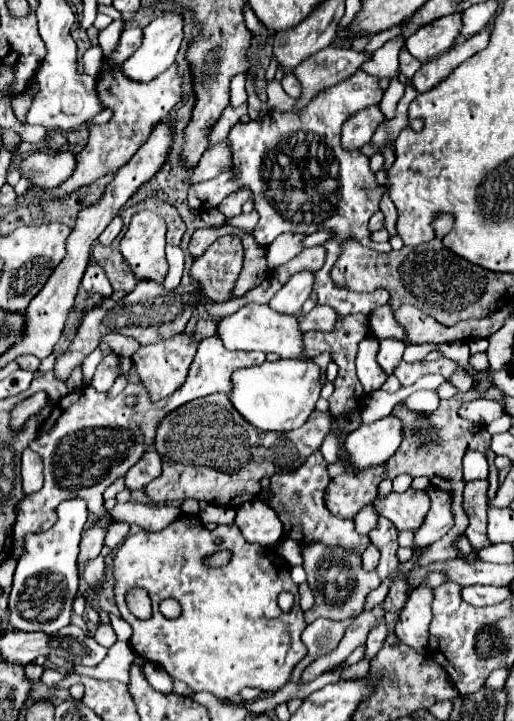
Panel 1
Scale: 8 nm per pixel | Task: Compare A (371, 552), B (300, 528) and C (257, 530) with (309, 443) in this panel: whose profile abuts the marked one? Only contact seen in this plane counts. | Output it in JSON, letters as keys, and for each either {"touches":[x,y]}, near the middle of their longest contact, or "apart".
{"A":"apart","B":{"touches":[297,467]},"C":{"touches":[246,502]}}

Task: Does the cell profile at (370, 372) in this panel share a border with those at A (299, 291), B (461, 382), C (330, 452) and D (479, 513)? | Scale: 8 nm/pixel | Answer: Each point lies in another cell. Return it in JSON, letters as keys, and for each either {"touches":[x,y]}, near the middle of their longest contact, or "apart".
{"A":"apart","B":"apart","C":"apart","D":"apart"}

